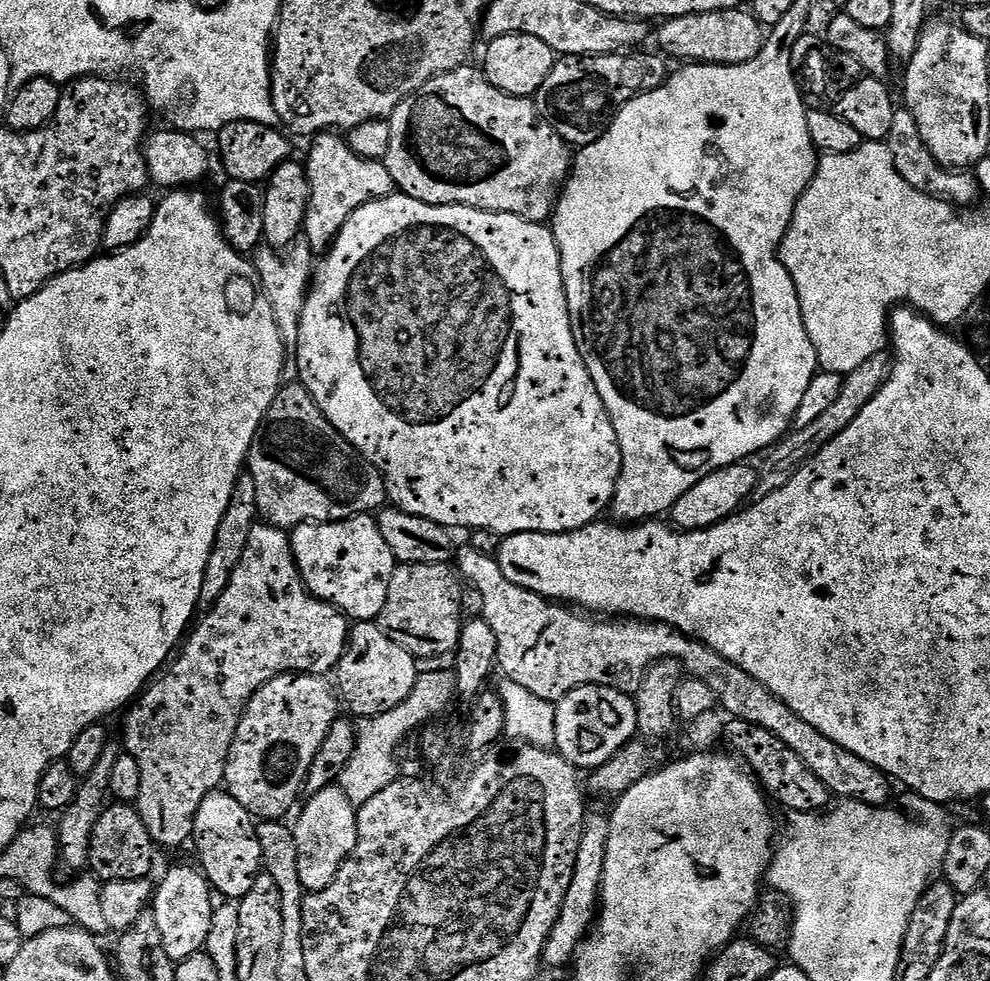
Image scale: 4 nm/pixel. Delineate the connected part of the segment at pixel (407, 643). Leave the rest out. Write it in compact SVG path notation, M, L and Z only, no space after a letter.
M400 564L390 578L390 590L386 590L386 606L378 617L380 629L414 657L455 652L466 621L461 587L461 577L449 565Z

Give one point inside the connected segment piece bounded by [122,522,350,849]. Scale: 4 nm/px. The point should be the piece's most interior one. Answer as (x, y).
(267, 624)

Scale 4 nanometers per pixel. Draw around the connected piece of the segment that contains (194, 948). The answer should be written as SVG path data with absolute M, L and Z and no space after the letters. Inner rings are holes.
M180 864L172 868L160 884L155 885L154 895L150 905L150 911L158 922L158 934L162 934L162 946L166 946L166 954L174 961L190 958L190 954L198 954L205 951L208 935L210 934L210 922L214 911L214 889L209 884L204 873L199 867L188 864Z

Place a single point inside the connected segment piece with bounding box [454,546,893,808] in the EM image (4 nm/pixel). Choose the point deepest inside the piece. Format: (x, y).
(550, 649)

